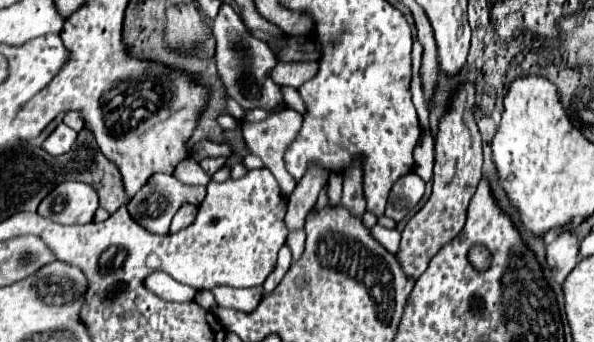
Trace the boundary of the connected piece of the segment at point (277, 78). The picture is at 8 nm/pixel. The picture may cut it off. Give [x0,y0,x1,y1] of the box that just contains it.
[271,62,319,90]

